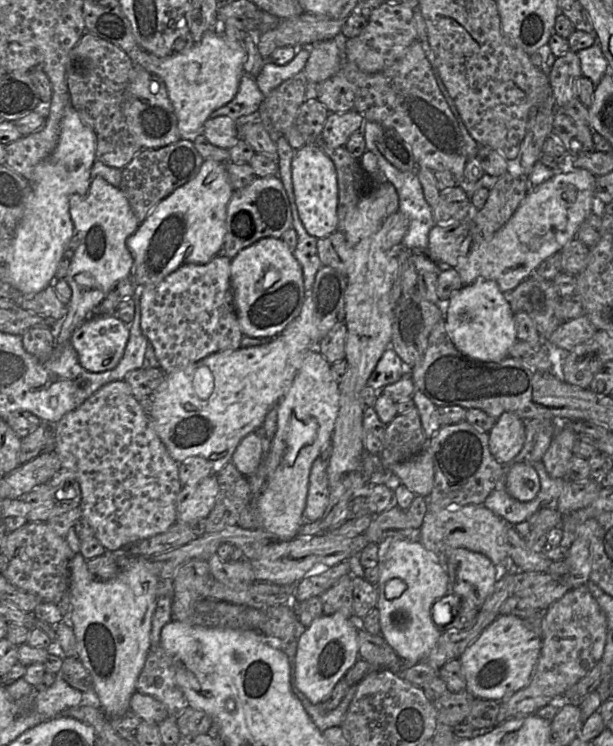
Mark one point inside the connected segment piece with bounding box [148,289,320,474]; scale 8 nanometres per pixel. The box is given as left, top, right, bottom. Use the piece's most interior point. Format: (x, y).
(205, 409)

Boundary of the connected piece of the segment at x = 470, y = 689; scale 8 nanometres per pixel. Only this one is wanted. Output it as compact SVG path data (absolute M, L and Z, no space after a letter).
M498 615L486 627L478 639L459 657L463 674L466 678L466 691L475 699L500 701L525 688L531 681L542 647L542 639L531 629L525 619L512 615Z

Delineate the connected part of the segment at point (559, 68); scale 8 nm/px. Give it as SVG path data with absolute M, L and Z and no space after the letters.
M569 50L556 58L548 74L548 79L558 109L577 97L577 82L581 76L577 52Z

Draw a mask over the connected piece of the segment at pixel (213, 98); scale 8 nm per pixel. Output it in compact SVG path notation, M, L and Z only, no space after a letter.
M220 27L207 31L201 41L186 52L172 53L160 58L137 48L127 55L134 67L142 68L162 79L177 117L181 139L191 141L198 134L202 134L204 123L210 118L211 113L235 97L244 74L243 50L236 42L227 42L220 33Z

